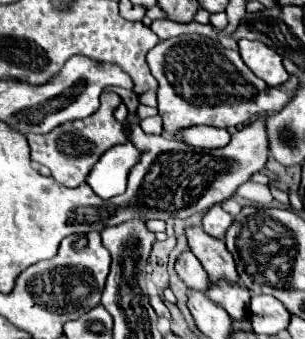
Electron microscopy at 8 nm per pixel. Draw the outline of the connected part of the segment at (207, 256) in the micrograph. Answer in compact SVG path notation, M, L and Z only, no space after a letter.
M189 226L185 230L185 236L187 236L191 252L201 260L203 268L207 270L213 282L217 282L219 278L225 278L229 282L239 280L233 256L225 248L223 240L209 236L201 226Z

